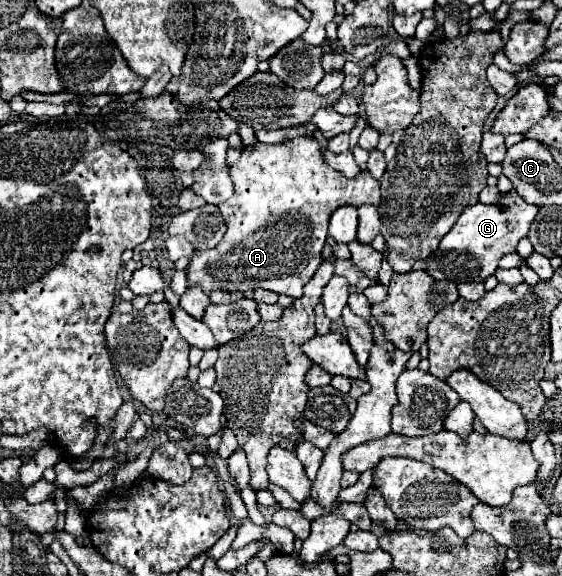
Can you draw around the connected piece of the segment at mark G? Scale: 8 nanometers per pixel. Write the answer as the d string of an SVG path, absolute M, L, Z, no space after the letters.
M511 188L507 194L501 194L497 204L477 202L473 206L463 208L457 224L441 240L437 252L433 252L427 258L427 272L431 272L435 280L449 280L455 284L463 280L485 282L499 268L501 256L509 252L517 252L517 244L521 238L529 234L529 228L533 218L537 216L537 210L539 208L527 204L515 192L515 188Z

